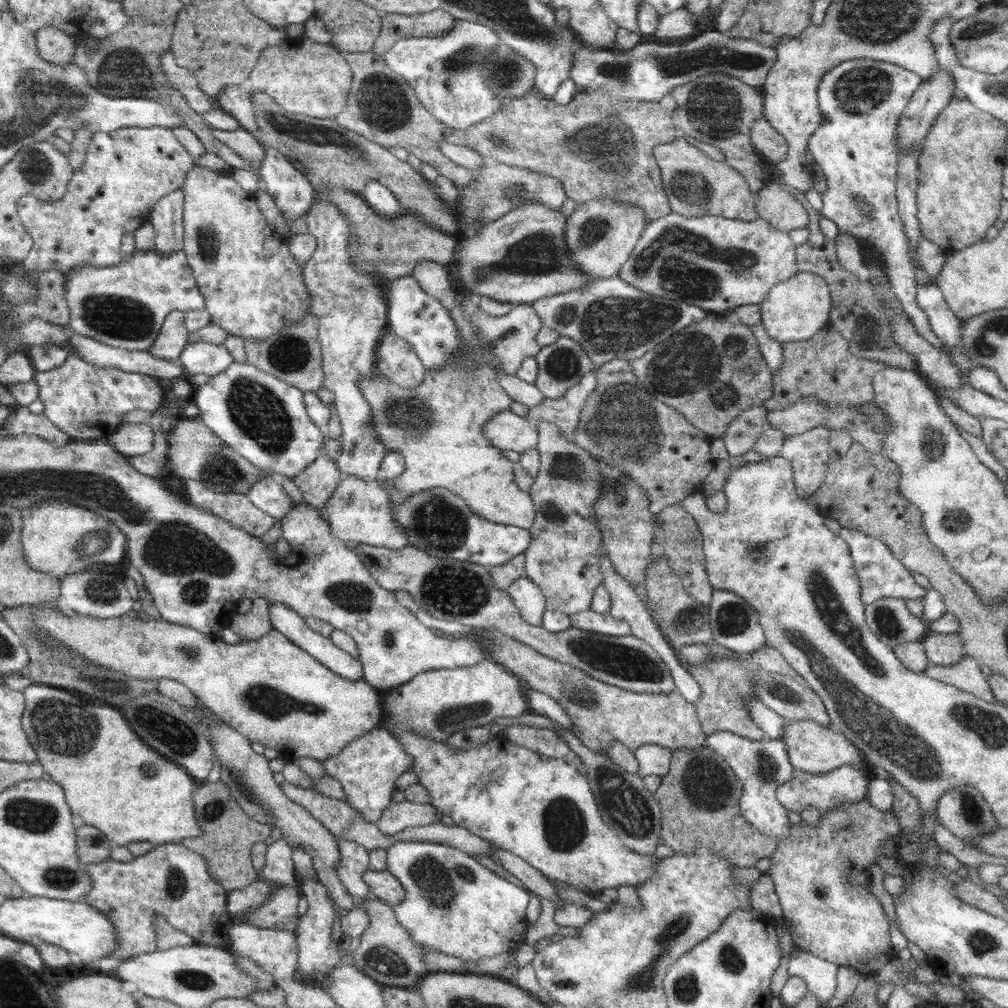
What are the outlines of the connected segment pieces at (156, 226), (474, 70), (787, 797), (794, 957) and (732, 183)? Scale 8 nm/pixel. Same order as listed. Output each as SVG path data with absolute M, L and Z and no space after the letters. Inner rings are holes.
M181 189L162 196L150 212L148 223L155 231L154 251L170 254L183 248L183 203Z
M457 19L456 26L448 34L434 38L424 36L420 38L399 38L382 57L388 68L398 74L401 80L406 81L414 89L415 95L420 99L422 105L438 121L444 123L446 127L466 129L468 126L472 126L472 124L476 124L500 111L500 107L505 102L486 86L487 79L484 74L489 64L488 55L492 54L498 41L500 41L498 35L488 26L478 22Z
M842 766L830 770L829 773L820 775L810 774L798 769L794 769L794 777L778 786L776 798L786 810L802 812L806 805L814 805L814 808L820 812L826 813L832 809L840 807L846 803L856 803L867 798L867 784L871 779L870 774L864 774L864 771L858 771L853 766Z
M795 948L790 954L788 974L802 977L808 991L820 999L820 1006L824 1006L836 994L837 968L823 958Z
M681 135L672 142L655 146L653 155L660 167L664 192L672 212L686 217L713 215L745 222L759 218L755 210L756 194L752 194L742 174L692 146Z

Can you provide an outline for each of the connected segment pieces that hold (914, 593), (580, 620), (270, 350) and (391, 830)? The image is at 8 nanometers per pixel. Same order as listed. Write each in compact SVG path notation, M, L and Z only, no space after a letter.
M844 527L841 528L839 537L846 541L850 549L853 565L858 573L860 598L864 606L882 598L899 598L905 601L921 600L922 596L926 596L927 590L914 581L912 572L894 556L886 543L858 530Z
M592 609L569 615L571 626L610 636L630 635L630 625L608 613L597 613Z
M306 313L298 323L290 323L283 332L272 334L261 342L245 340L244 351L248 363L257 366L268 374L273 374L288 384L303 391L317 392L323 382L323 356L318 339L318 321L314 314Z
M392 801L384 809L376 824L380 833L392 836L403 832L406 828L427 826L438 822L441 820L441 816L440 812L430 804Z

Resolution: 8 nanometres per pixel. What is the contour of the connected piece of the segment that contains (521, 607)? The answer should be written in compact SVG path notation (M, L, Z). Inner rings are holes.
M517 578L506 592L516 605L519 615L532 626L542 626L545 598L542 591L529 578Z

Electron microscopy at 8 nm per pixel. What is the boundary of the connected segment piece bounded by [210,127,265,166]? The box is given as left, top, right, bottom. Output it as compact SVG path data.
M242 127L233 131L210 129L220 142L223 142L228 148L232 148L242 160L246 160L254 166L260 166L264 162L264 145L258 142L253 133L244 130Z

